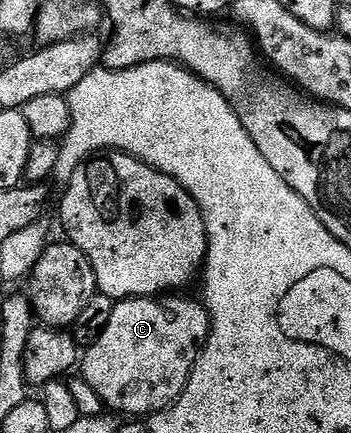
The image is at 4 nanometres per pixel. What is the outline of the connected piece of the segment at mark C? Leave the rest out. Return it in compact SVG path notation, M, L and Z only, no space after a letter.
M173 293L164 300L165 307L153 297L144 299L122 299L114 302L113 312L111 313L111 321L107 321L107 329L103 329L103 333L97 338L94 343L84 348L83 354L79 359L79 375L87 381L87 385L91 385L91 389L95 389L95 393L99 393L99 397L104 401L106 408L110 412L120 413L125 417L152 417L166 411L172 403L177 402L177 398L183 393L183 389L187 385L187 381L191 377L191 369L195 365L197 356L201 353L201 348L204 347L207 337L209 336L209 311L205 308L204 302L200 298L188 299L185 293Z

